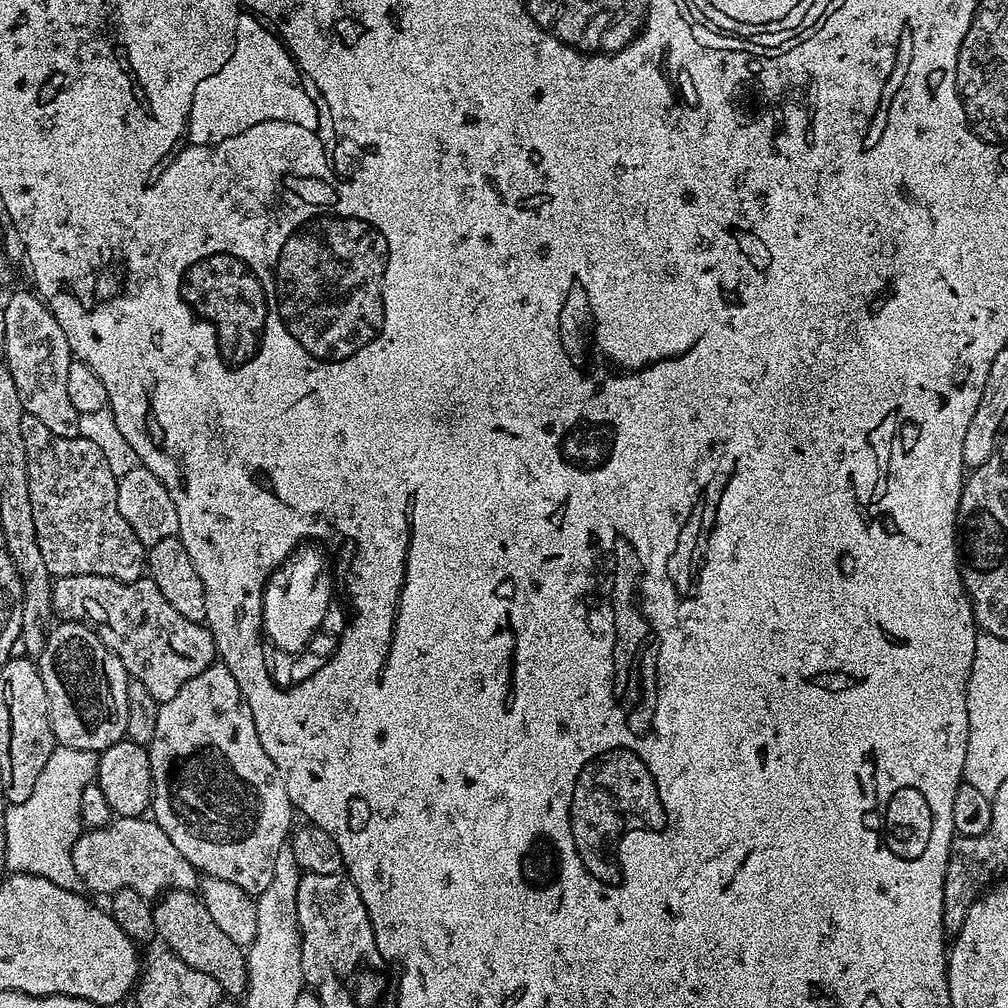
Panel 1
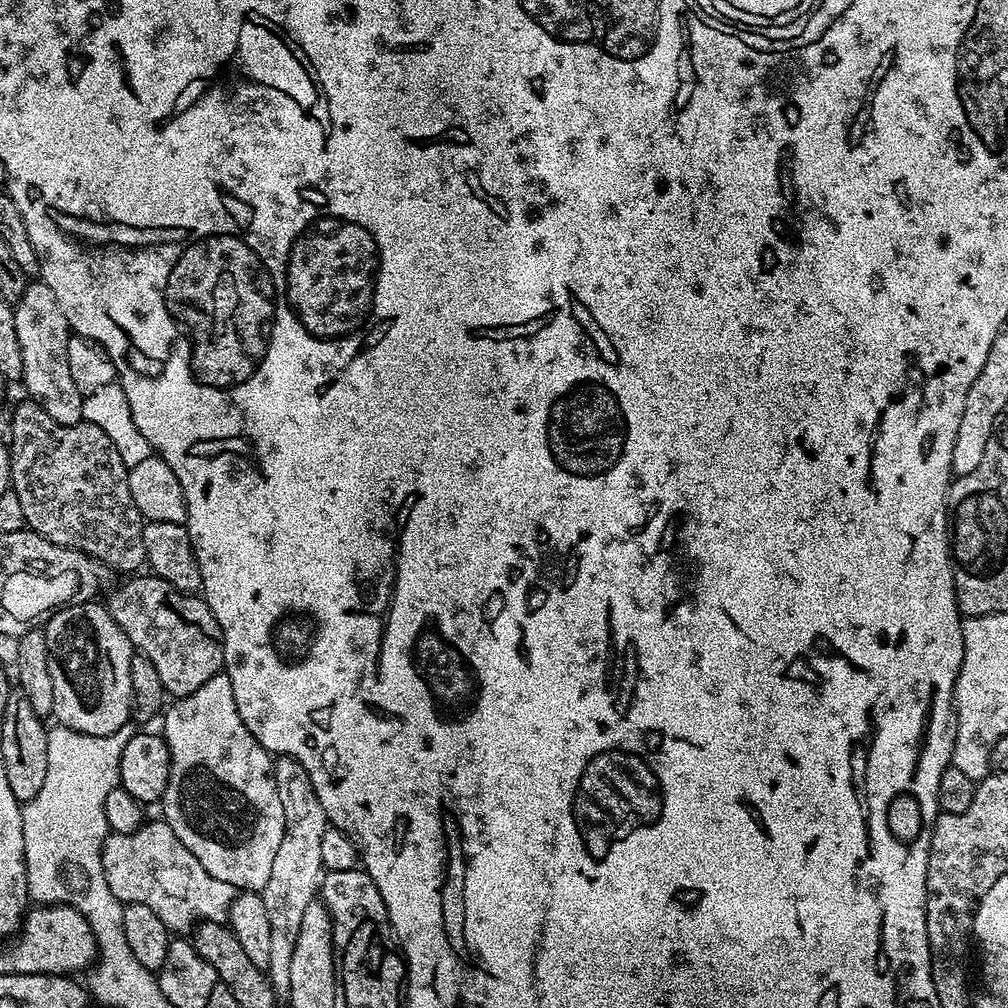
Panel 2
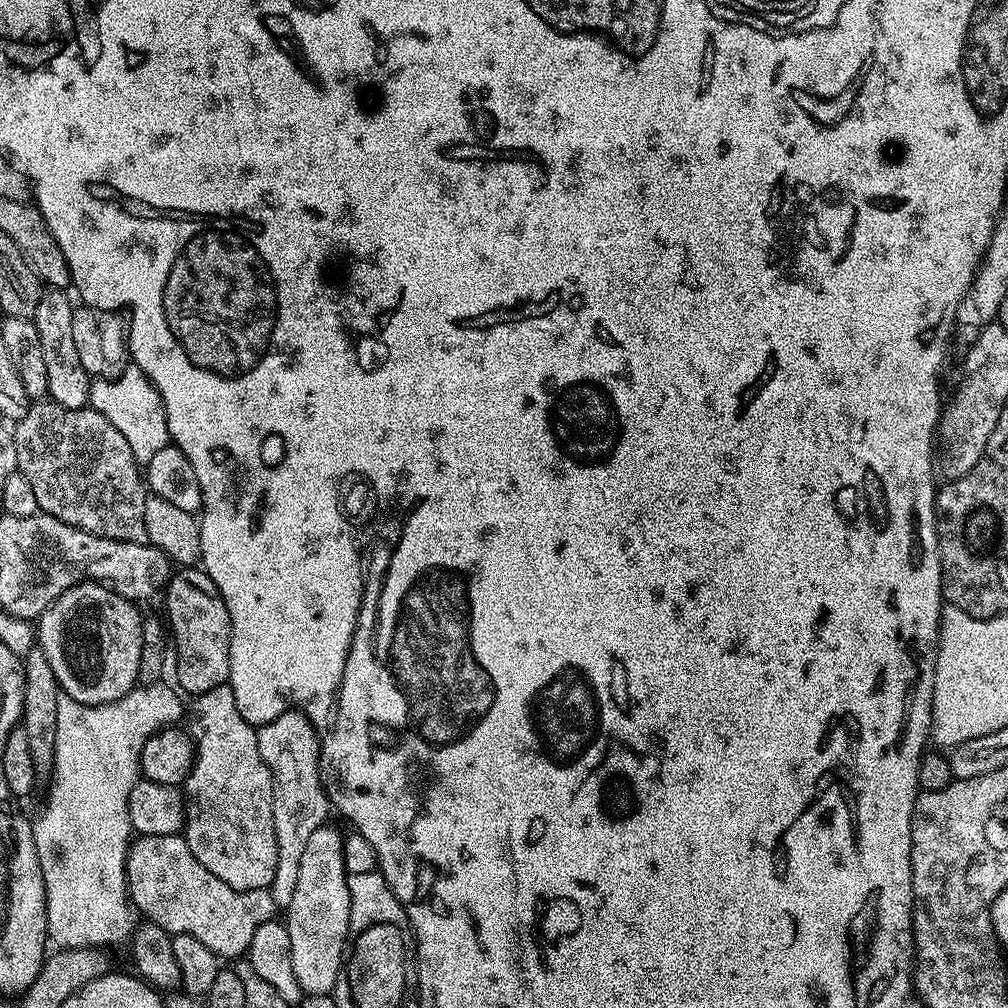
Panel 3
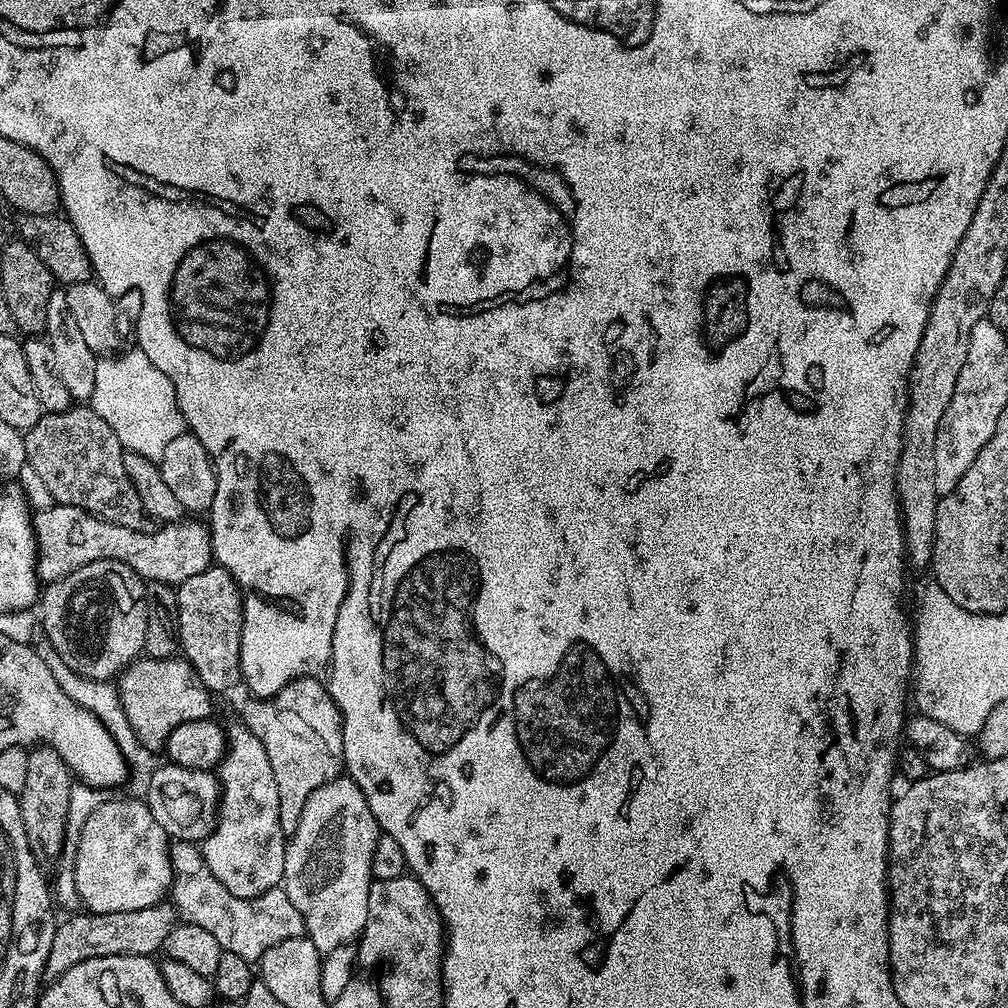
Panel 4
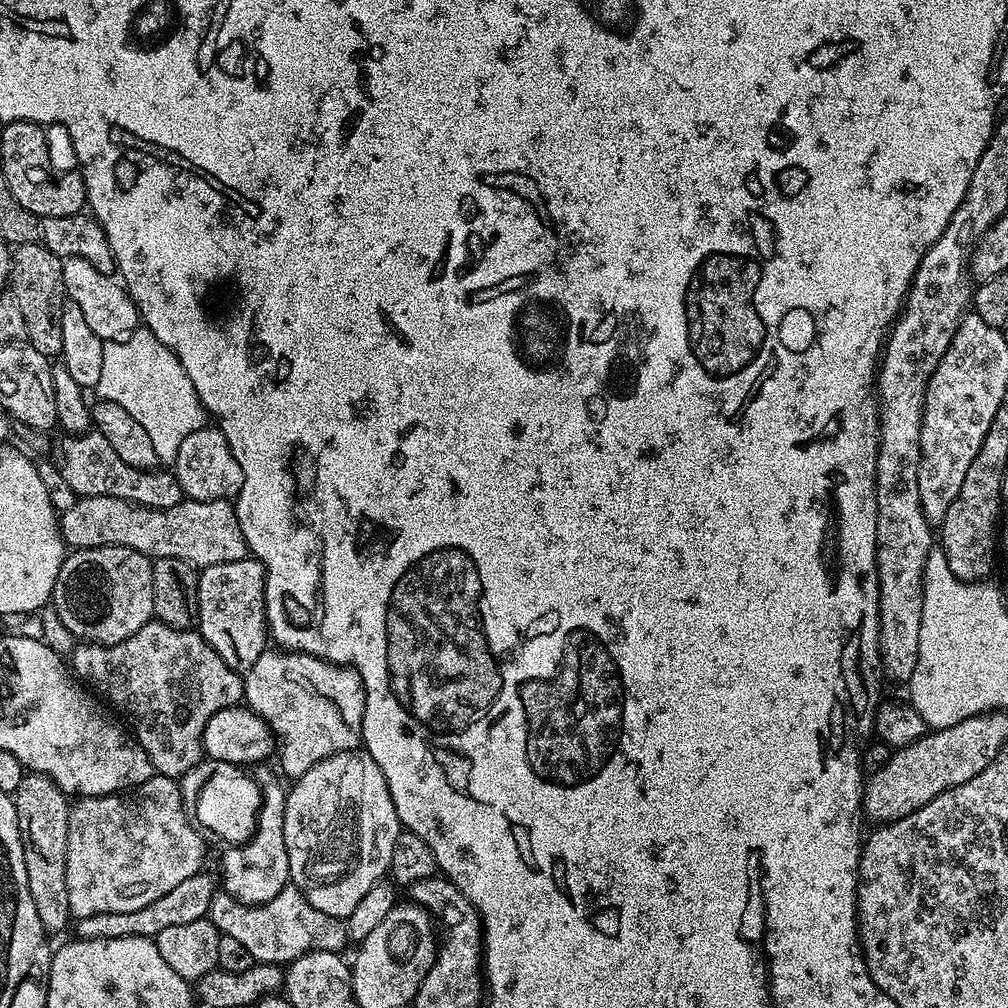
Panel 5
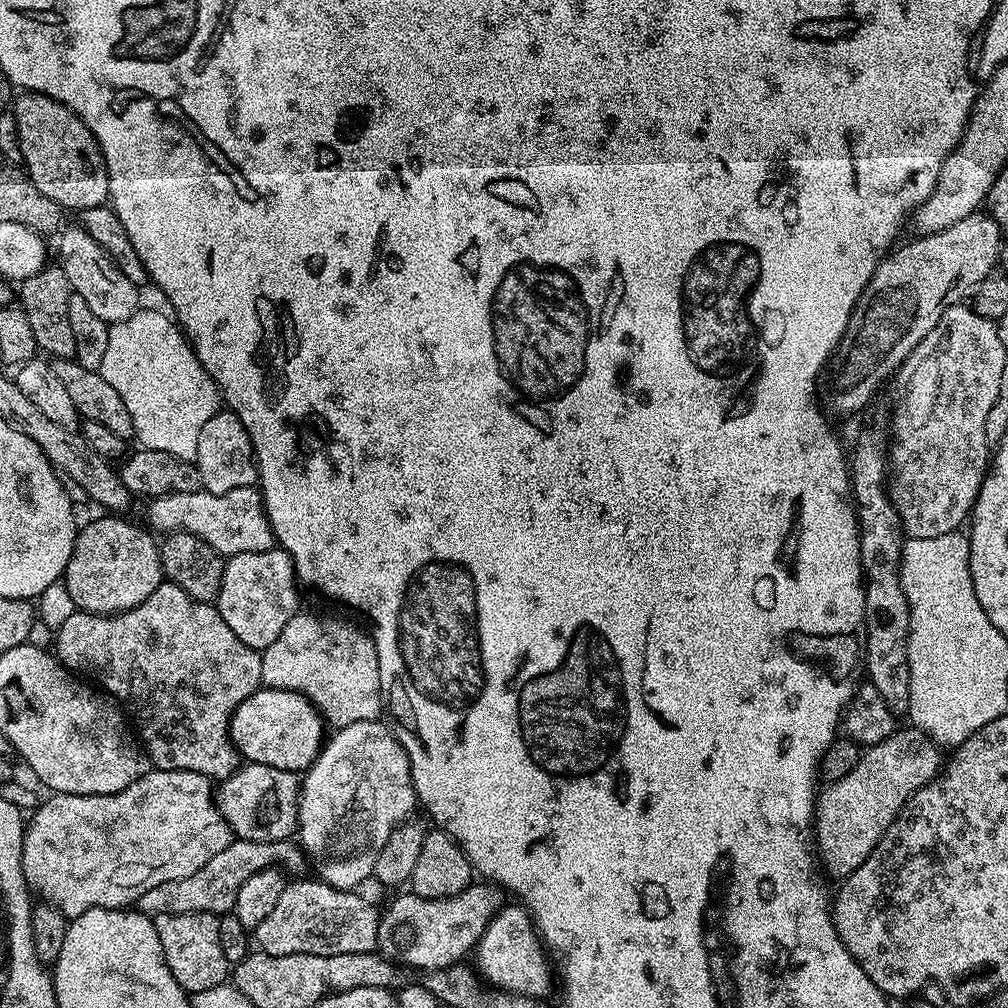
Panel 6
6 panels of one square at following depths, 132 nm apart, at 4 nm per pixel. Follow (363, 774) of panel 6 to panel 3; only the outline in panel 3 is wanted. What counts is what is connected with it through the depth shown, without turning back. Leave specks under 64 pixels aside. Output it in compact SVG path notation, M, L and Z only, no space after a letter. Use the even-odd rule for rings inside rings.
M331 826L314 830L310 842L306 842L306 851L302 854L298 883L294 885L294 898L286 909L294 978L298 978L301 993L309 996L329 995L339 985L339 970L343 966L350 932L348 877L344 865L342 832Z

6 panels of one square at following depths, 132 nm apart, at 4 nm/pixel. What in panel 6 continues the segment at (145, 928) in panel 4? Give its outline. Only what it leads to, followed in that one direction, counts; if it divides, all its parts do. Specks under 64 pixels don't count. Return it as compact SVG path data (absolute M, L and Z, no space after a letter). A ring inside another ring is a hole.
M236 838L230 846L226 846L226 850L214 854L214 858L210 858L210 862L202 866L202 870L194 870L194 874L186 874L186 878L174 878L174 882L162 882L159 886L146 890L146 894L142 894L142 898L136 900L135 907L153 918L162 914L191 912L228 914L232 912L236 901L238 886L242 886L246 878L258 874L258 870L275 866L288 874L300 874L303 873L300 871L303 870L304 864L306 868L304 849L291 839L263 844Z

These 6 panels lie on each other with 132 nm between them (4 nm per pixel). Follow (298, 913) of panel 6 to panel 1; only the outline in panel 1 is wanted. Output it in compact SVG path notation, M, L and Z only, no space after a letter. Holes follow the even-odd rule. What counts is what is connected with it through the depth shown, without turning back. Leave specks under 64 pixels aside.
M122 816L101 828L81 831L72 857L80 881L85 889L89 888L89 893L111 894L129 888L138 890L143 896L156 898L173 888L192 890L198 884L196 867L182 858L178 846L166 838L166 830L162 830L155 819L144 816Z

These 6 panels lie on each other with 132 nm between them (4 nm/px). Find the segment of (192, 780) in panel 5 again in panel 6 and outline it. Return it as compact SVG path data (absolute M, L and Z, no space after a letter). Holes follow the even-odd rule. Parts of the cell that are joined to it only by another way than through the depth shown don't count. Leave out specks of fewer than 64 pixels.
M241 763L218 788L218 807L222 818L232 827L233 837L263 844L289 839L297 831L301 783L295 772L265 764Z

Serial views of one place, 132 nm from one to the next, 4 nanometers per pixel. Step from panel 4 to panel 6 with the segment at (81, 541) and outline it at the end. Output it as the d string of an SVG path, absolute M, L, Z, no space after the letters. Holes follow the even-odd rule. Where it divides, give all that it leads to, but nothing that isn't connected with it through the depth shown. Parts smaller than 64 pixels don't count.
M256 486L226 490L226 494L210 494L203 490L167 492L165 496L149 499L147 504L149 529L160 534L189 532L202 538L202 542L225 558L270 550L276 544L276 536L264 513L264 500Z

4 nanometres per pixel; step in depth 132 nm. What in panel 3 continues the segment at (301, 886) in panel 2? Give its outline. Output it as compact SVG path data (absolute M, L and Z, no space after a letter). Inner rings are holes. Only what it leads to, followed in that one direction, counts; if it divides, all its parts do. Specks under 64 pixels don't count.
M299 710L283 712L274 722L256 728L258 754L272 775L272 813L274 814L274 838L278 846L278 866L274 870L270 889L277 909L287 909L294 898L294 885L298 883L298 870L302 866L302 854L306 842L314 830L325 827L324 820L330 813L328 795L324 793L324 780L320 776L320 739L307 716Z

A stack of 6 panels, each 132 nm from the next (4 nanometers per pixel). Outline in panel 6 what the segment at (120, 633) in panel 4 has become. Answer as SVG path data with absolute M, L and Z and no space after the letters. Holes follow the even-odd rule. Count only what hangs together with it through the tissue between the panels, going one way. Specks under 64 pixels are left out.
M100 514L97 520L81 527L76 533L74 550L70 554L70 562L66 566L62 583L70 592L74 606L81 612L92 612L96 616L110 616L113 612L125 612L150 598L158 586L165 583L160 557L160 544L157 537L147 527L138 528L116 514Z

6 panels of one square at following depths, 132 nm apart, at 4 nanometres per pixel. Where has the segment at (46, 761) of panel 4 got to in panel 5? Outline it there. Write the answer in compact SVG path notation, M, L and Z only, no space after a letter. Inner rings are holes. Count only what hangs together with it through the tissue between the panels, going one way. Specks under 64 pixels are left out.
M29 771L18 782L18 790L11 793L12 801L18 814L18 830L22 838L22 854L26 862L26 878L24 887L30 890L30 898L34 898L34 910L38 910L38 922L42 922L45 933L60 932L67 926L72 911L70 910L70 890L66 890L66 838L70 816L69 793L61 790L50 777L40 772Z

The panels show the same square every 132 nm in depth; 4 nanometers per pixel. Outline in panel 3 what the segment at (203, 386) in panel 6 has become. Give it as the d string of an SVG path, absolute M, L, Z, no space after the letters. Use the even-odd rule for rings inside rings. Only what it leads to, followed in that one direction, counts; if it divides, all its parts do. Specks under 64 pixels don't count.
M128 366L117 380L93 379L92 389L88 392L88 403L98 414L110 418L110 423L122 433L122 438L126 438L137 465L147 466L150 458L154 458L154 454L158 454L158 450L170 442L162 400L156 387L144 377L141 368Z

